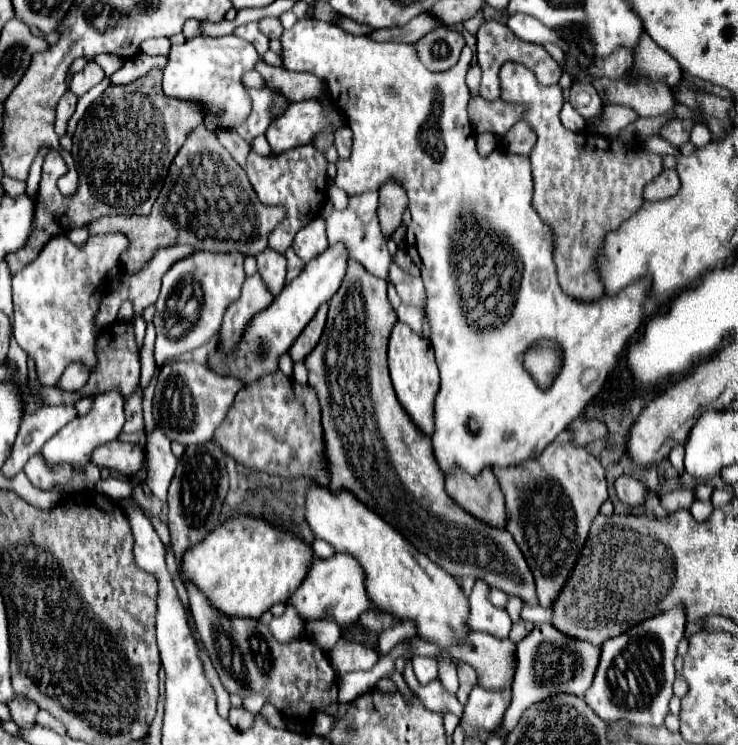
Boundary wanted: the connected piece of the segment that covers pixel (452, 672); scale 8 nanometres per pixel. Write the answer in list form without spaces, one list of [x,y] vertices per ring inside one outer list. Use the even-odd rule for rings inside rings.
[[[440,663],[438,665],[438,677],[440,677],[440,681],[444,683],[444,687],[450,693],[456,693],[458,691],[458,675],[456,675],[456,667],[454,665]]]

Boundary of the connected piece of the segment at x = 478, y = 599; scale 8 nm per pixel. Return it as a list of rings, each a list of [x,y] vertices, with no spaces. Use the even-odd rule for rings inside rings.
[[[478,579],[470,593],[470,629],[484,631],[498,639],[506,639],[512,629],[512,619],[506,609],[494,607],[488,599],[490,587],[486,581]]]

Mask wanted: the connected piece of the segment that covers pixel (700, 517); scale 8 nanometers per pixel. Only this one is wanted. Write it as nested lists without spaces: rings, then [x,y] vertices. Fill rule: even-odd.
[[[694,501],[690,507],[690,513],[694,515],[696,521],[706,521],[712,513],[712,503],[710,501]]]

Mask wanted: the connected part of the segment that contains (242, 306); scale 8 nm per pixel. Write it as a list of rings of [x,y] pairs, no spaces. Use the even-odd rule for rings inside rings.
[[[254,273],[252,277],[246,277],[242,295],[238,301],[234,301],[222,321],[220,329],[220,341],[224,343],[226,351],[232,351],[252,315],[262,311],[262,307],[268,307],[272,303],[272,293],[268,291],[268,285],[264,279],[260,279],[260,273]]]

